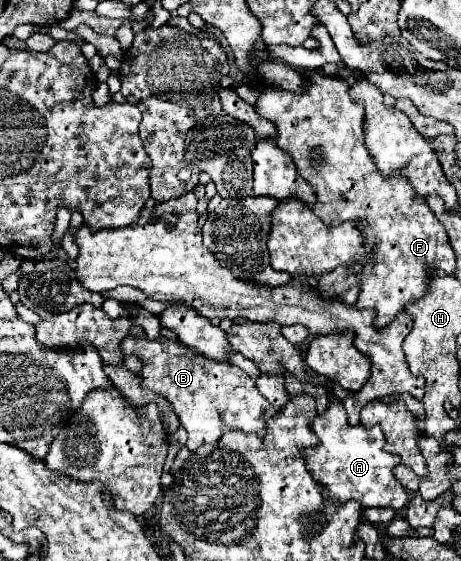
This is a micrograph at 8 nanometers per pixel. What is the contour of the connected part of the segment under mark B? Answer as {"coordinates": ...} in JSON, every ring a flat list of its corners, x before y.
{"coordinates":[[162,326,158,340,126,338,122,342,124,354,140,356,144,362,140,378,142,386,164,396,174,408,180,424,188,432,188,450,194,452,202,444,216,444,222,436,224,426,238,428,242,432,264,434,264,418,272,418,276,410,258,392,254,380,230,362,218,362,198,354,196,350,184,346,178,336]]}

